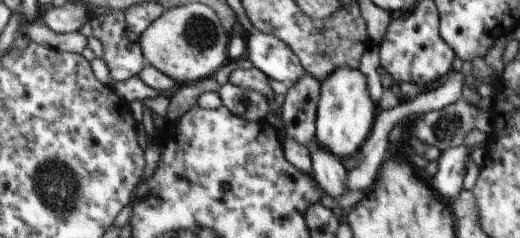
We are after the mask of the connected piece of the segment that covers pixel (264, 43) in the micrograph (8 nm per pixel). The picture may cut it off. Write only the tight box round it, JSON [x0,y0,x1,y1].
[246,32,306,85]

